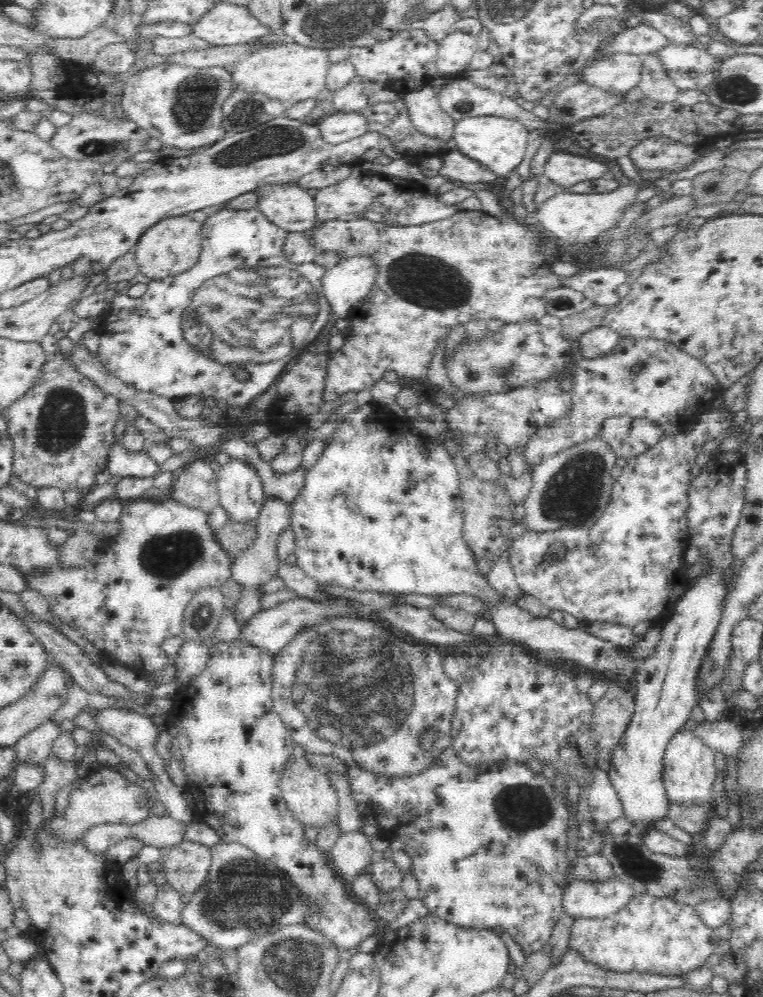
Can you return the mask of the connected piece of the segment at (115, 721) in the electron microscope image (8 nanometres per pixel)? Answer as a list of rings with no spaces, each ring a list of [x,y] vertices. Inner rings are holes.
[[[102,708],[93,718],[104,733],[137,751],[150,771],[163,768],[164,762],[157,751],[160,732],[149,716],[130,709]]]

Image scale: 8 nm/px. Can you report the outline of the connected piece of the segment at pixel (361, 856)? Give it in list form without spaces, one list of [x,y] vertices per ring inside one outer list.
[[[362,831],[342,833],[335,839],[334,847],[327,855],[331,866],[337,868],[344,879],[358,878],[364,868],[373,863],[371,857],[375,851],[370,839]]]

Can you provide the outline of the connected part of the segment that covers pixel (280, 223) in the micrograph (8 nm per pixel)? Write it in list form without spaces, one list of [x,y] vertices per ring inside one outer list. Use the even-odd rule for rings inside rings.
[[[270,183],[255,188],[260,209],[273,225],[290,232],[312,232],[318,226],[316,203],[298,183]]]

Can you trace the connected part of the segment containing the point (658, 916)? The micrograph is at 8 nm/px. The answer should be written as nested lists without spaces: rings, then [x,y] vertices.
[[[648,893],[636,894],[624,908],[604,918],[575,919],[568,948],[578,951],[590,961],[608,971],[650,972],[656,975],[677,976],[692,969],[706,966],[706,960],[716,952],[716,932],[704,924],[693,906],[680,904],[670,897],[657,897]]]

